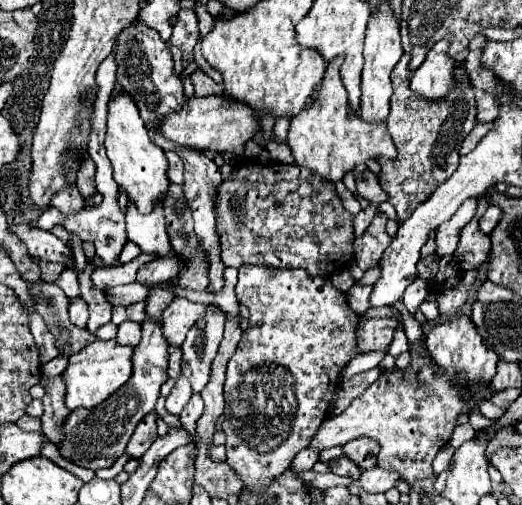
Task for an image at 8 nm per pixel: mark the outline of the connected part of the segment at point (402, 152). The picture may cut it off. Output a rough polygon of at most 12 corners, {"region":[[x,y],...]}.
{"region":[[405,54],[391,76],[397,146],[377,176],[399,222],[457,170],[473,130],[463,62],[443,100],[411,92]]}

